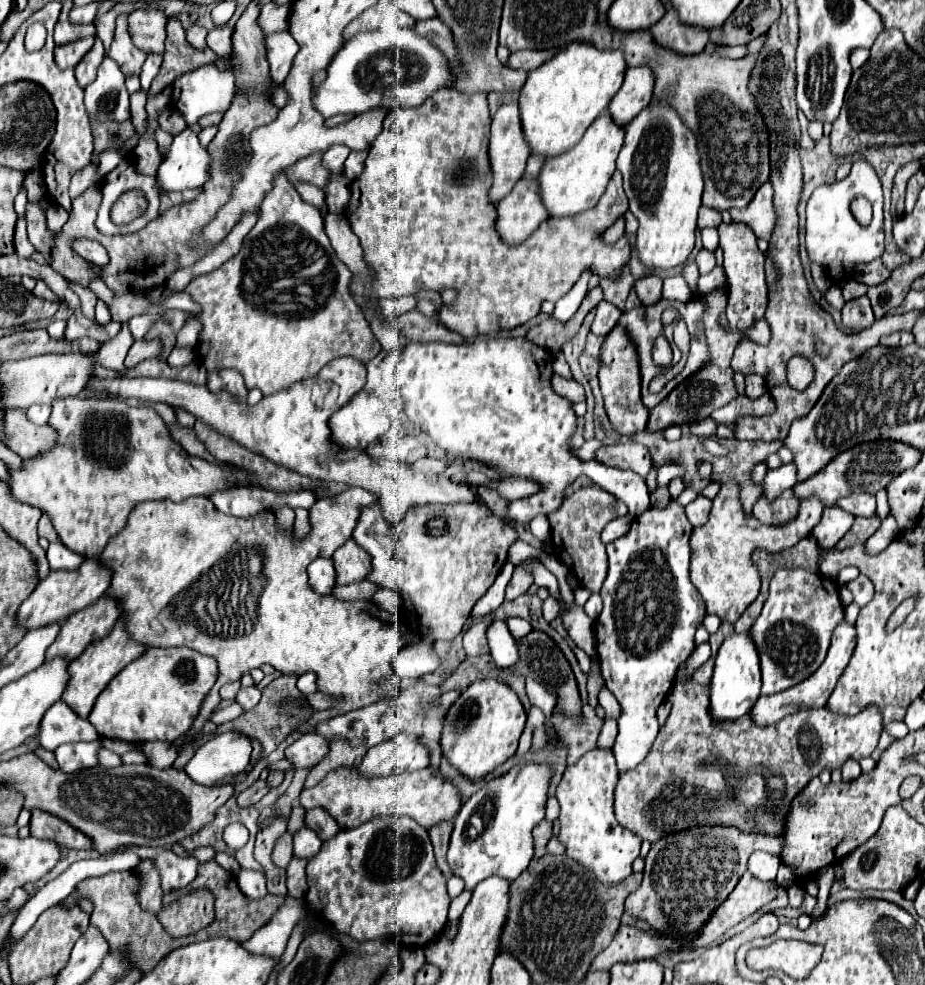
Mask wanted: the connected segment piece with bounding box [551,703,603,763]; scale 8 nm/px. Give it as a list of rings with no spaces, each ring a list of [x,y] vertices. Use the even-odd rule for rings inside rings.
[[[583,703],[581,715],[583,719],[576,723],[576,720],[559,714],[556,708],[551,714],[551,721],[559,737],[562,737],[564,743],[569,745],[569,763],[577,763],[577,759],[581,755],[595,749],[599,731],[603,727],[603,721],[595,717],[595,713],[588,703]]]

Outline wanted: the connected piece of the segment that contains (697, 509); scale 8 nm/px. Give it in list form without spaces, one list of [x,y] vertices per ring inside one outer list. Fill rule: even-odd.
[[[701,495],[693,503],[689,503],[685,507],[685,515],[687,515],[687,519],[691,521],[693,527],[705,525],[707,519],[709,519],[709,511],[711,511],[711,501],[705,499],[705,497],[701,497]]]

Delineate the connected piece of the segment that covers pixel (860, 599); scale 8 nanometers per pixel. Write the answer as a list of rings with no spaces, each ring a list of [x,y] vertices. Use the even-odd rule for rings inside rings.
[[[859,575],[857,579],[849,581],[847,589],[853,593],[853,599],[855,599],[855,603],[859,607],[867,605],[871,601],[871,597],[873,597],[873,583],[865,575]]]

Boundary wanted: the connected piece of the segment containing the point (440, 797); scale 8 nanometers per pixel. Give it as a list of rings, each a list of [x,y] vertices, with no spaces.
[[[339,767],[329,771],[315,787],[301,791],[301,805],[305,809],[325,809],[337,825],[347,831],[359,827],[373,817],[385,815],[407,815],[423,825],[427,831],[443,821],[453,821],[461,807],[459,789],[441,777],[439,769],[425,767],[411,773],[397,773],[391,777],[363,777],[355,767]]]

